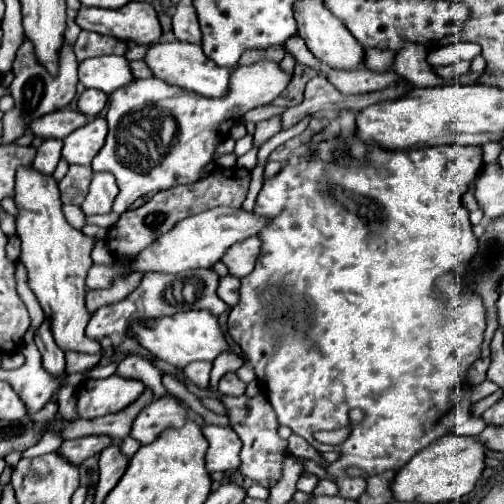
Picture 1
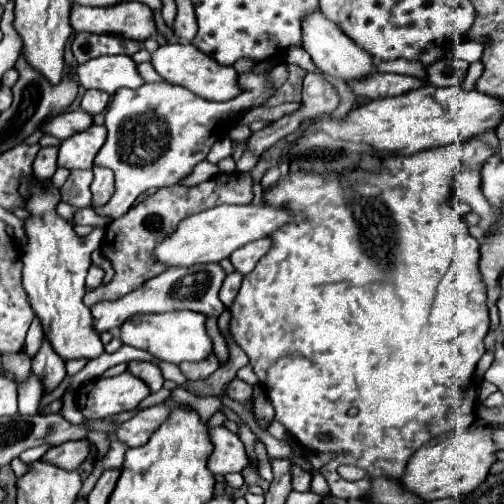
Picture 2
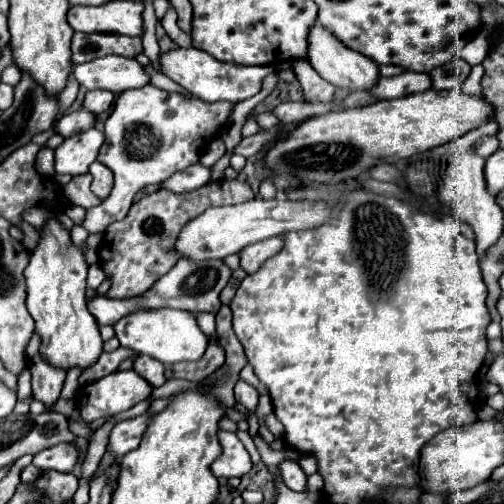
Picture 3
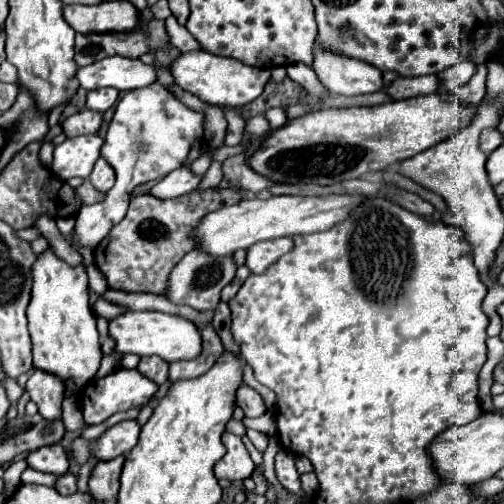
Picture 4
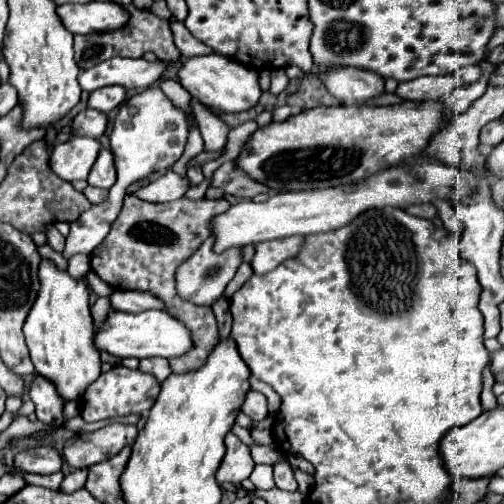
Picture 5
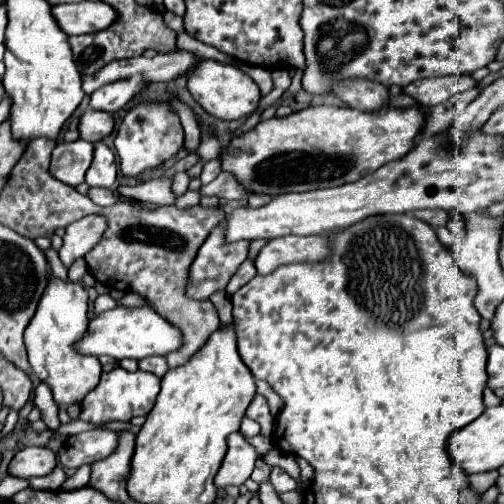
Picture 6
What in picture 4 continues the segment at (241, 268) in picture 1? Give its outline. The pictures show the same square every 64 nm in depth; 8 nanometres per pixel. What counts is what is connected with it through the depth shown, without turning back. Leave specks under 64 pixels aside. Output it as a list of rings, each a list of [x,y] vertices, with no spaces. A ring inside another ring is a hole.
[[[280,238],[280,240],[268,240],[264,244],[254,244],[248,250],[248,258],[246,258],[246,266],[254,272],[254,274],[262,274],[266,272],[280,256],[288,254],[294,248],[294,240],[292,238]]]

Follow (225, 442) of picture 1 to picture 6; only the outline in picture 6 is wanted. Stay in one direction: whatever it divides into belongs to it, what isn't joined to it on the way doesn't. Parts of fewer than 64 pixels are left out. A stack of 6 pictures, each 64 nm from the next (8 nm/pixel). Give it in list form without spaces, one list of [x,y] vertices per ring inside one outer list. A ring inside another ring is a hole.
[[[240,432],[230,434],[228,436],[228,452],[214,478],[216,488],[242,486],[250,478],[256,458],[258,458],[256,448]]]

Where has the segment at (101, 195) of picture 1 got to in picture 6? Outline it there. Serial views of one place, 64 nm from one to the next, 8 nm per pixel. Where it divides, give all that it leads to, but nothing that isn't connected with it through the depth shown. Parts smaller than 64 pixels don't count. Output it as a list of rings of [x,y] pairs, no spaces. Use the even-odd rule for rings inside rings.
[[[104,142],[94,144],[94,160],[86,172],[86,182],[90,186],[112,188],[116,184],[116,158]]]

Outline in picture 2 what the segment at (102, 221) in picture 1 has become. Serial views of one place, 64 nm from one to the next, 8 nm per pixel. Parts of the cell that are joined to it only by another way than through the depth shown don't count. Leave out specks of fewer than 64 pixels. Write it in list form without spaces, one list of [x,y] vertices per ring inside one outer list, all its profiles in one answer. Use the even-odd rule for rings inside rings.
[[[79,208],[74,214],[76,225],[89,225],[92,227],[106,227],[113,219],[98,216],[92,208]]]

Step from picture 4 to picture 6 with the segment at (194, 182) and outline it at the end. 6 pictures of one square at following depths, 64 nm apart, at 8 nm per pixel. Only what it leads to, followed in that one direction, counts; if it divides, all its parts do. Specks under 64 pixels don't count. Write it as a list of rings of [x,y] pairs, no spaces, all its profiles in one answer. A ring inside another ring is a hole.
[[[158,178],[158,180],[148,180],[142,184],[136,184],[136,186],[118,184],[116,190],[120,192],[120,196],[134,198],[134,200],[144,200],[144,202],[152,202],[152,204],[174,204],[170,184],[172,184],[172,180]]]

